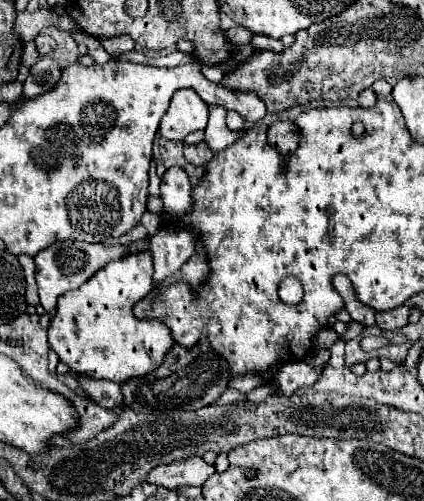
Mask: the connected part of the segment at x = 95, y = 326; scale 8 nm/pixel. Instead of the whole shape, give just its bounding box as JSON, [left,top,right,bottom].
[48,251,174,383]

